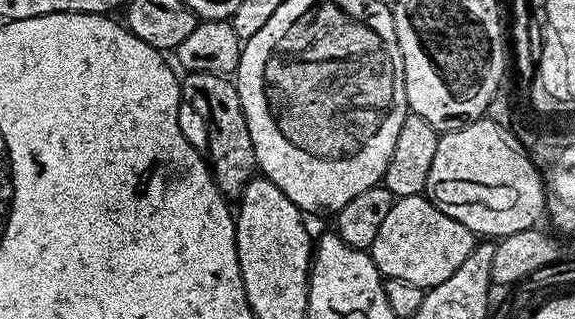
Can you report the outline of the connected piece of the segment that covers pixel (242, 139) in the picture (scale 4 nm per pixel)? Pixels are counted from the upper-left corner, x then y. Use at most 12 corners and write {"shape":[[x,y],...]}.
{"shape":[[187,73],[181,97],[207,128],[205,157],[227,199],[256,176],[230,76]]}

